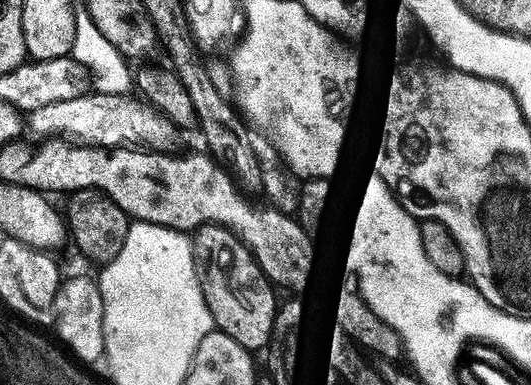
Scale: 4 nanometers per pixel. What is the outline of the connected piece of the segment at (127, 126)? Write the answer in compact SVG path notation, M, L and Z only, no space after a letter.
M87 91L75 99L63 99L47 103L28 114L27 125L41 136L41 139L72 139L82 145L102 147L150 147L160 148L161 141L173 137L175 125L166 114L158 112L144 100L132 101L132 96L117 96Z

